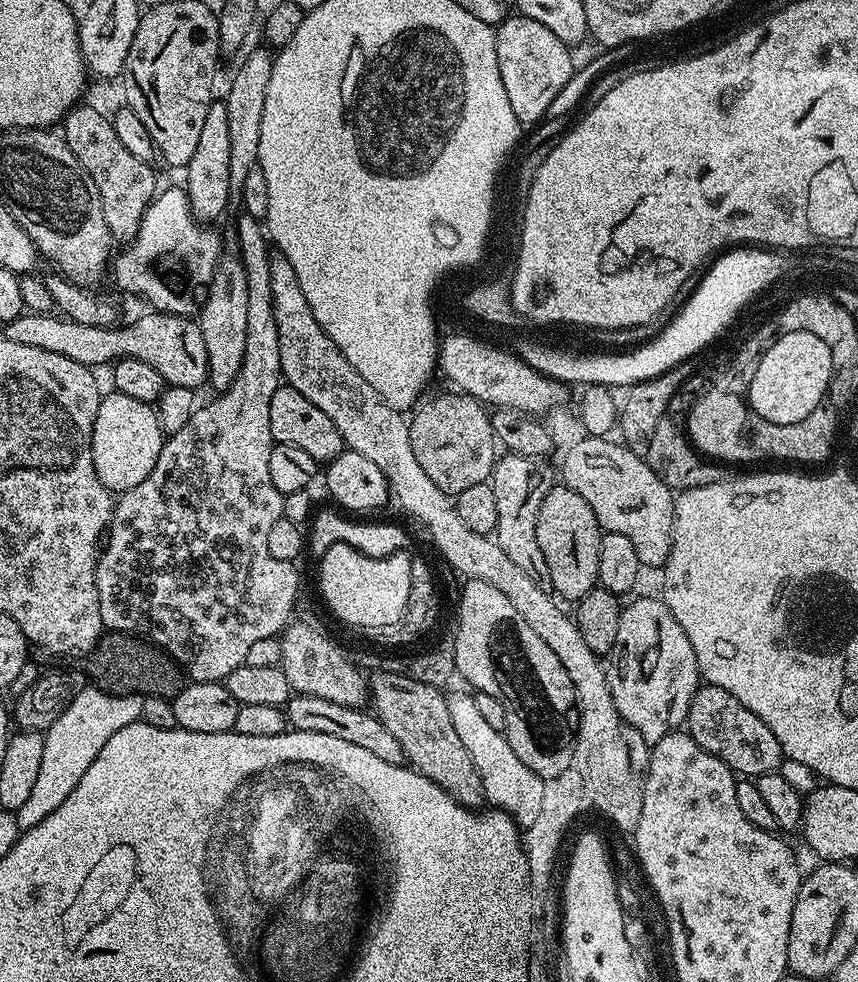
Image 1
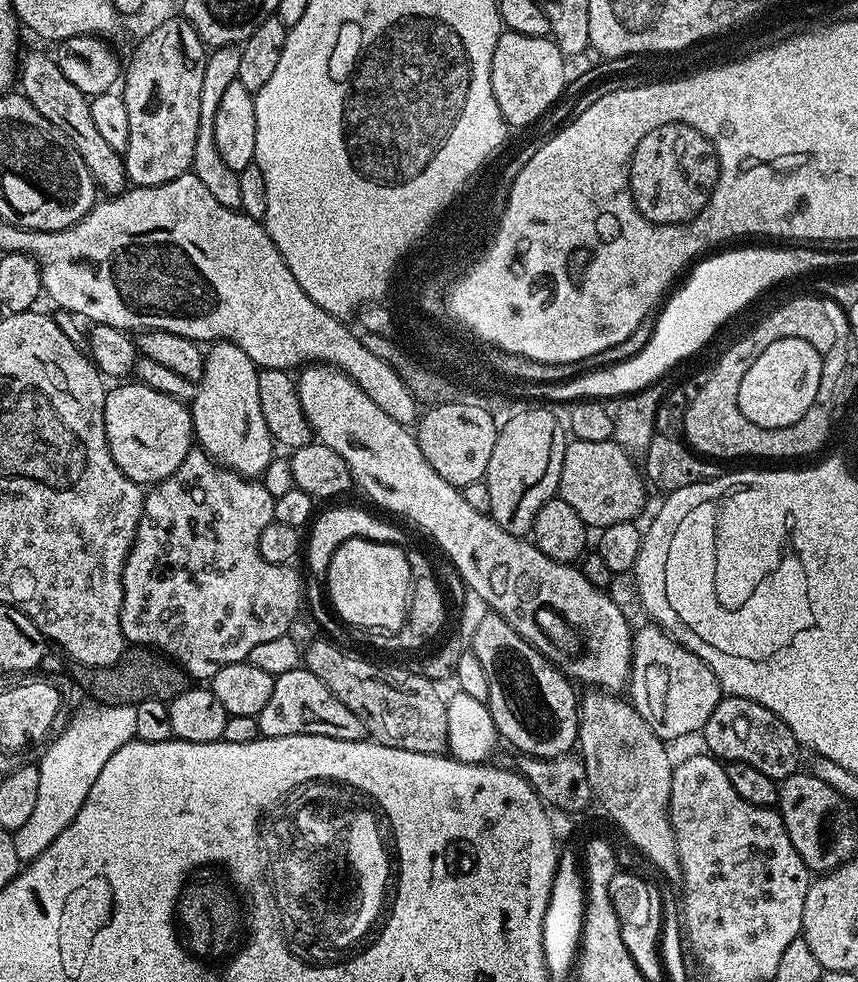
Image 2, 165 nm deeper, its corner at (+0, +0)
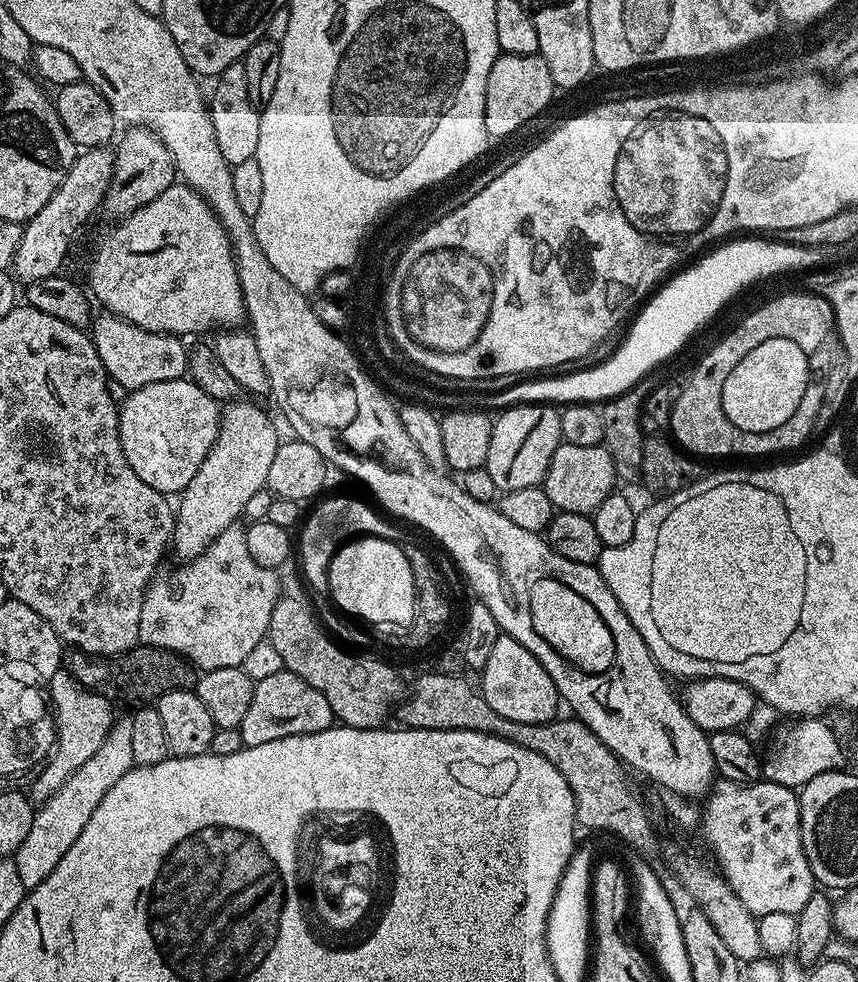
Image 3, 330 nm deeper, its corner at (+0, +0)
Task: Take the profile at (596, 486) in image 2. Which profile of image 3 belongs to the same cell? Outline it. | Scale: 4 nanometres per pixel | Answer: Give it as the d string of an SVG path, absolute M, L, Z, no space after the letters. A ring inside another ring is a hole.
M563 442L550 458L548 473L544 476L543 490L550 498L553 509L583 516L595 512L617 487L618 477L614 462L603 446L574 446Z

